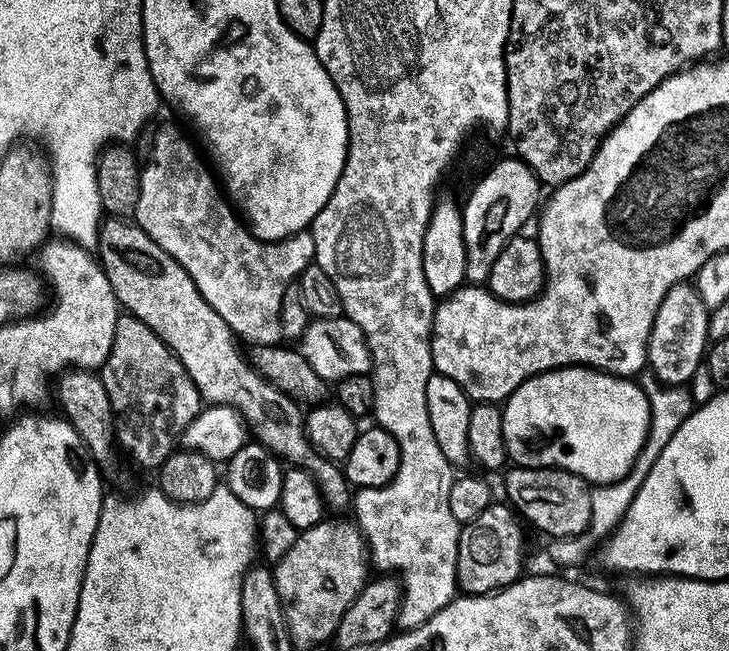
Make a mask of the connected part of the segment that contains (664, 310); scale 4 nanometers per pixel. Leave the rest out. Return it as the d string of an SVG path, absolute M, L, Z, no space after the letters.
M685 282L671 288L654 322L648 343L649 367L654 370L657 380L665 387L685 387L690 380L705 367L706 353L710 348L708 322L710 310L706 302L702 302L700 291L695 285Z

